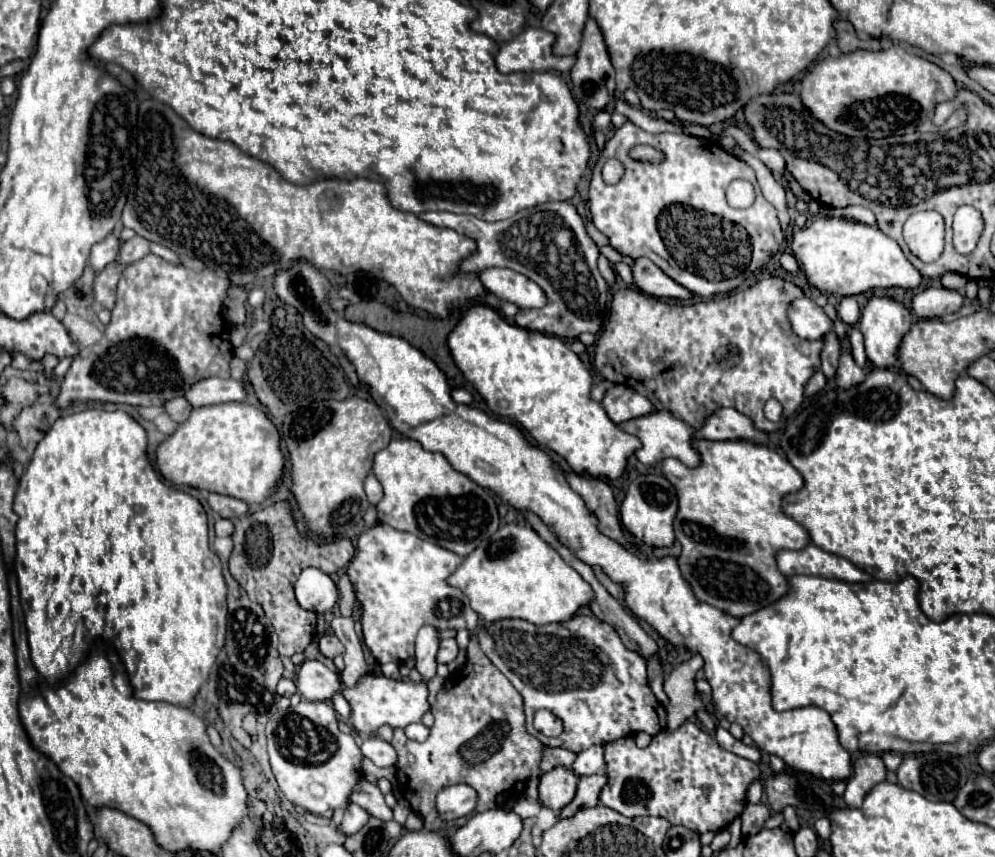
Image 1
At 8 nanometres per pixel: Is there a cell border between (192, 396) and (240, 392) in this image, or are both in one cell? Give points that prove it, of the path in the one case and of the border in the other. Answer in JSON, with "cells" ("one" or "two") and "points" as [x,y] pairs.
{"cells":"one","points":[[216,394]]}

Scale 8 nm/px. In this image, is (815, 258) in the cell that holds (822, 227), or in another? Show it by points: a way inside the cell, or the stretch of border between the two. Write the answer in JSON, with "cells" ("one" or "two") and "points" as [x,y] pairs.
{"cells":"one","points":[[832,244]]}

